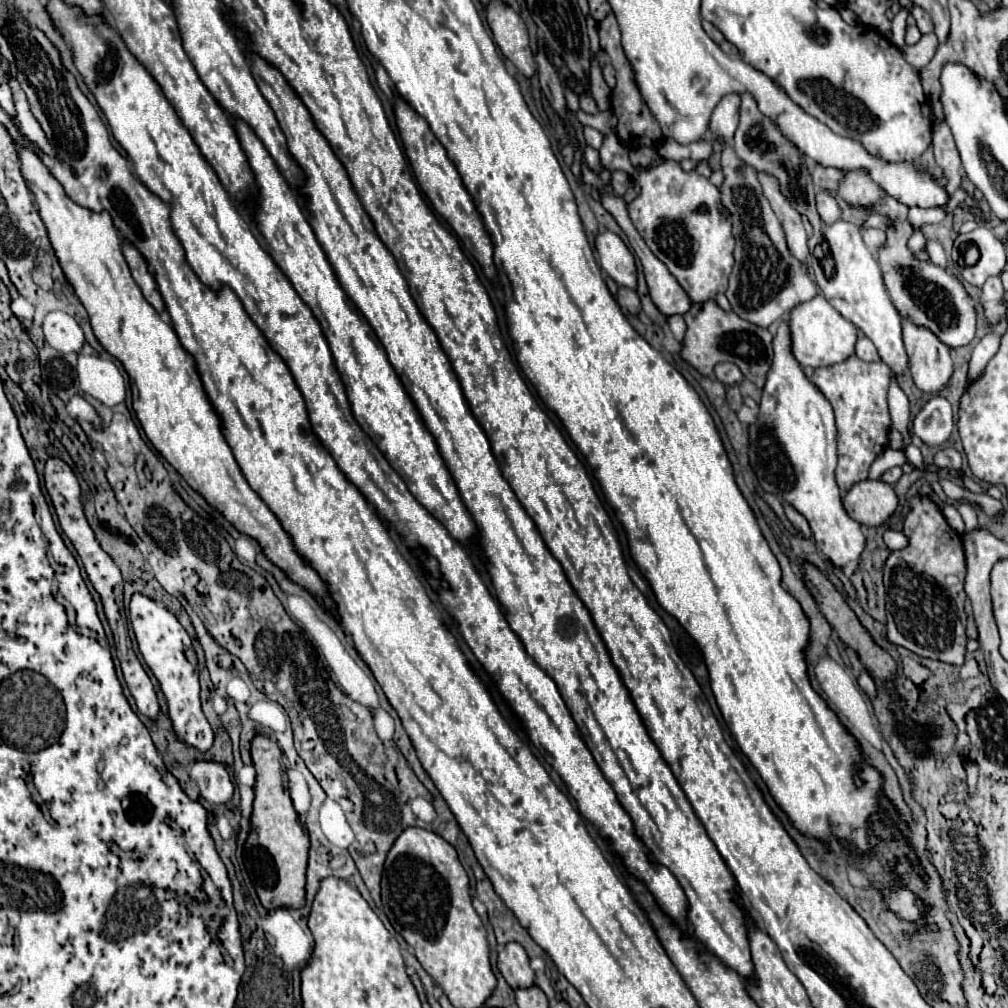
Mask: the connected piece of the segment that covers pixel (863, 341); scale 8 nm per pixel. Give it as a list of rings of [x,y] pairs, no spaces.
[[[858,337],[856,341],[856,355],[862,359],[862,361],[878,361],[878,353],[876,353],[876,347],[872,345],[872,341],[868,337]]]

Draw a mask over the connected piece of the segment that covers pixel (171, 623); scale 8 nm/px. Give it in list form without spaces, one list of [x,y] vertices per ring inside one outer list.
[[[136,593],[130,603],[130,621],[138,641],[138,649],[152,669],[154,677],[160,683],[160,689],[168,703],[168,719],[176,737],[188,747],[196,747],[198,751],[208,751],[214,743],[214,733],[200,709],[200,685],[196,673],[196,657],[186,657],[186,645],[192,643],[184,627],[176,621],[176,617],[164,609],[164,605],[148,599],[146,595]]]

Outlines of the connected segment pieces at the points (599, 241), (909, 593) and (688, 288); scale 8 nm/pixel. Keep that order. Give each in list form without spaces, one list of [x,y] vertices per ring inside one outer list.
[[[604,231],[596,235],[596,251],[598,251],[598,261],[600,267],[618,283],[630,289],[636,289],[636,265],[634,257],[624,245],[624,241],[612,233]]]
[[[914,495],[910,501],[910,511],[904,519],[904,535],[908,537],[908,547],[892,551],[884,565],[884,587],[886,587],[886,613],[888,613],[888,641],[900,645],[920,657],[938,659],[950,665],[962,665],[966,655],[966,613],[964,601],[966,593],[962,589],[966,567],[962,537],[946,523],[940,507],[926,495]]]
[[[666,161],[664,165],[658,165],[654,169],[642,171],[636,177],[636,183],[640,185],[640,195],[628,205],[630,219],[634,227],[640,231],[644,243],[648,249],[658,257],[668,271],[676,277],[680,287],[688,293],[692,303],[706,303],[714,301],[718,293],[726,293],[728,289],[728,277],[732,273],[734,265],[734,235],[732,235],[732,219],[726,207],[720,199],[720,189],[714,187],[706,177],[698,175],[696,171],[684,173],[678,165],[678,161]]]

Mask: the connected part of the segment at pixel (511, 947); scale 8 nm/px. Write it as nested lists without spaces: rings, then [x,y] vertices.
[[[508,943],[498,953],[498,971],[512,989],[534,985],[534,971],[530,969],[530,959],[520,943]]]

